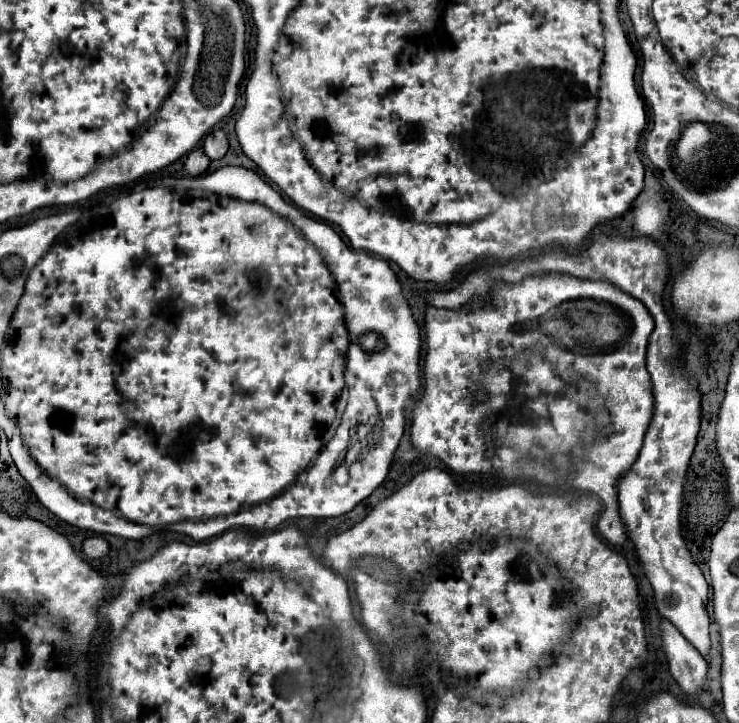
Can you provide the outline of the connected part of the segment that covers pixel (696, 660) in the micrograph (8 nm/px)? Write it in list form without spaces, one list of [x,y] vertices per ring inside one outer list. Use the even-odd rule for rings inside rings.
[[[661,619],[661,639],[673,679],[687,695],[699,693],[703,683],[707,681],[705,657],[701,657],[701,653],[693,649],[693,645],[681,635],[681,631],[677,631],[677,627],[665,619]]]

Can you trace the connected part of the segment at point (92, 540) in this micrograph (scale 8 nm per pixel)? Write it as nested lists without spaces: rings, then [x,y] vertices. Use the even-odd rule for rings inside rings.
[[[87,537],[81,545],[81,551],[89,557],[89,559],[101,559],[109,553],[109,543],[103,537]]]

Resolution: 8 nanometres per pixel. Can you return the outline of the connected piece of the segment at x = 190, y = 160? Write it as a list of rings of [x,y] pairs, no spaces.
[[[193,149],[185,161],[185,169],[189,171],[189,175],[203,175],[209,167],[209,157],[203,153],[203,149]]]

